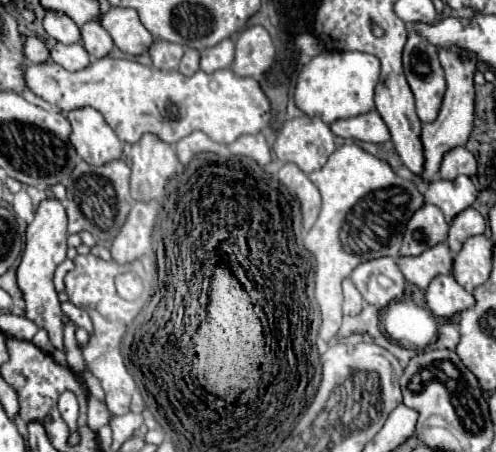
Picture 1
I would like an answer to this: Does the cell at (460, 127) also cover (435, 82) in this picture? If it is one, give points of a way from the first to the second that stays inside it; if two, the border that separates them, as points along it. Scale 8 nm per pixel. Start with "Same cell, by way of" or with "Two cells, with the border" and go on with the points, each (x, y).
Two cells, with the border (422, 123), (430, 123), (437, 118), (445, 91), (447, 90), (445, 72), (438, 58), (439, 48)

